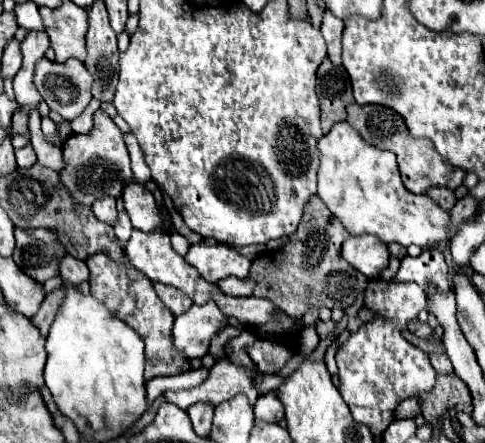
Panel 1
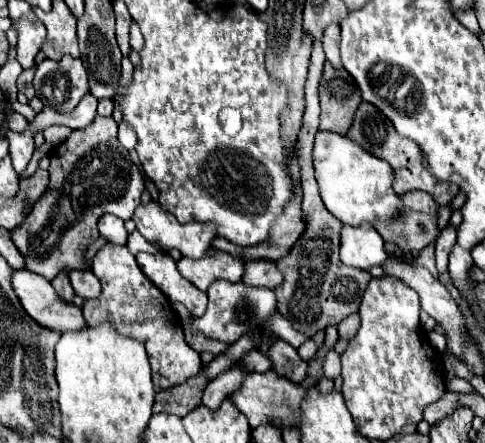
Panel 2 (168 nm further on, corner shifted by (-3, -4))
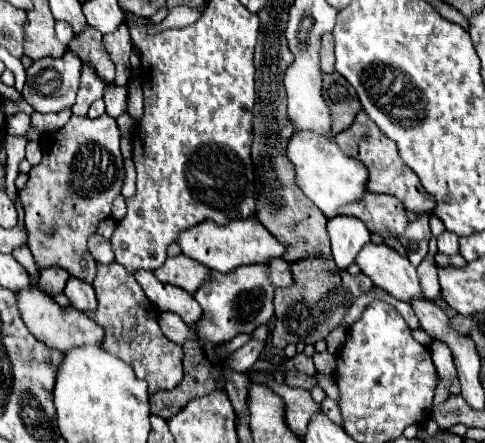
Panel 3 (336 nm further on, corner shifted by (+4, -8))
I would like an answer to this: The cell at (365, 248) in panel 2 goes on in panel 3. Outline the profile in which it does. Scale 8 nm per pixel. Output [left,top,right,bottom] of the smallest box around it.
[327,216,369,270]

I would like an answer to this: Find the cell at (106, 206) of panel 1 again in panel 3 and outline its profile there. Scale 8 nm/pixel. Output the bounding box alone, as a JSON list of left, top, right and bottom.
[89,234,113,264]

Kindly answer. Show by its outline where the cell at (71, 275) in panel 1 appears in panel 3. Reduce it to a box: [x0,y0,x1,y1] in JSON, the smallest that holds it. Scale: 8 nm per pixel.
[65,278,97,312]

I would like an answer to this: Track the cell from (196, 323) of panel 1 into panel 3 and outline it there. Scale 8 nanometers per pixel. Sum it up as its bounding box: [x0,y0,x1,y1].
[195,264,273,344]

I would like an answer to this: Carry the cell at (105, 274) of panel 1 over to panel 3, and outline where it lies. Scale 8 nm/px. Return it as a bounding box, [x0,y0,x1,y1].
[87,262,183,394]

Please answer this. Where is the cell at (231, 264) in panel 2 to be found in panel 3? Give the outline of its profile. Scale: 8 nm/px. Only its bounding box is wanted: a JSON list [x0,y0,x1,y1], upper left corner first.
[155,254,209,294]

